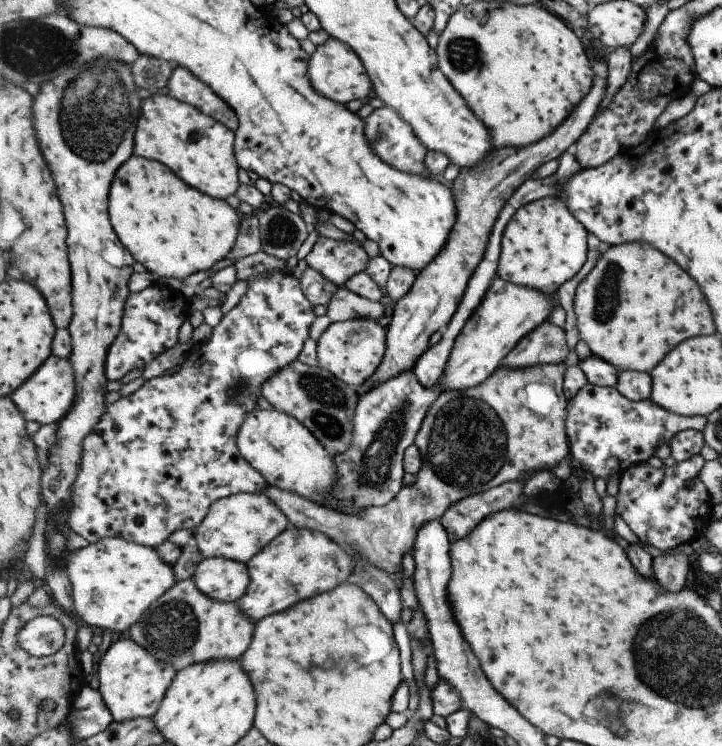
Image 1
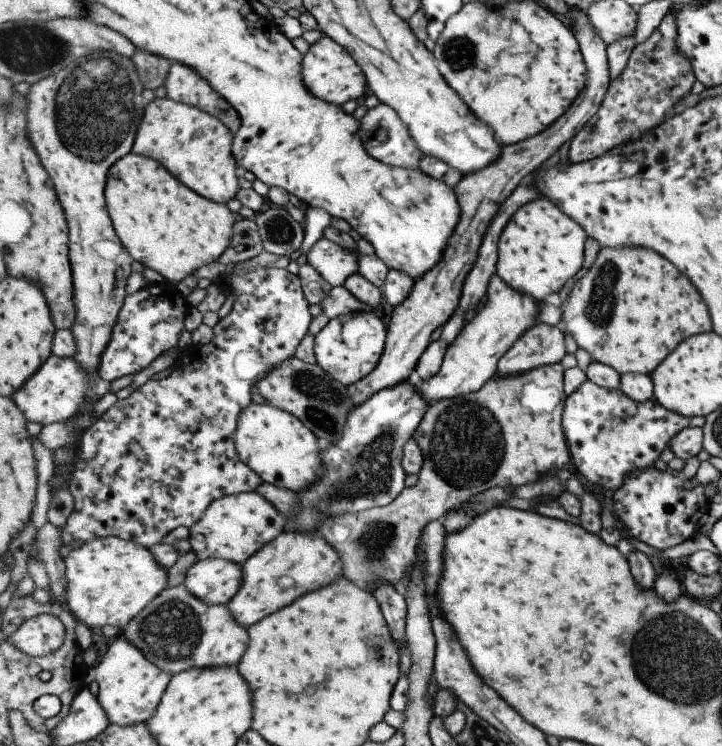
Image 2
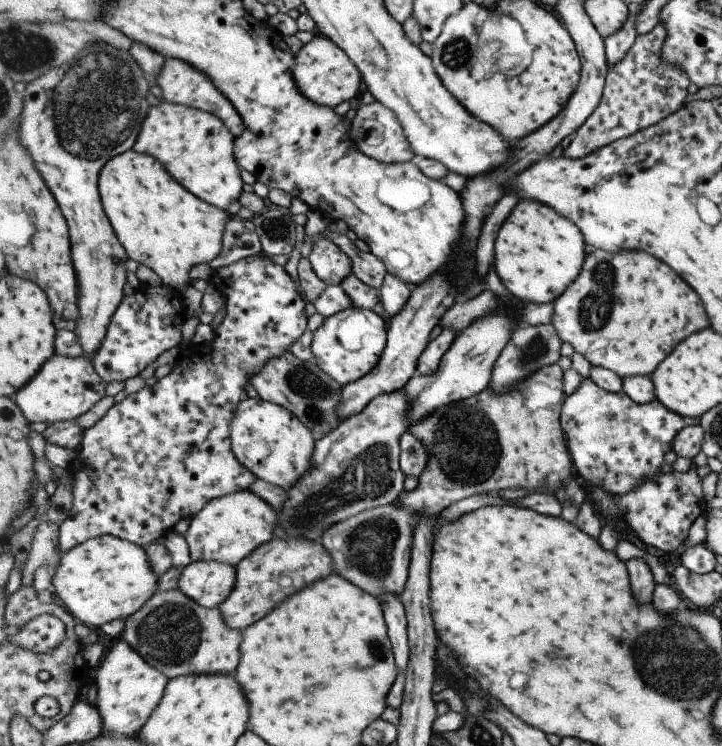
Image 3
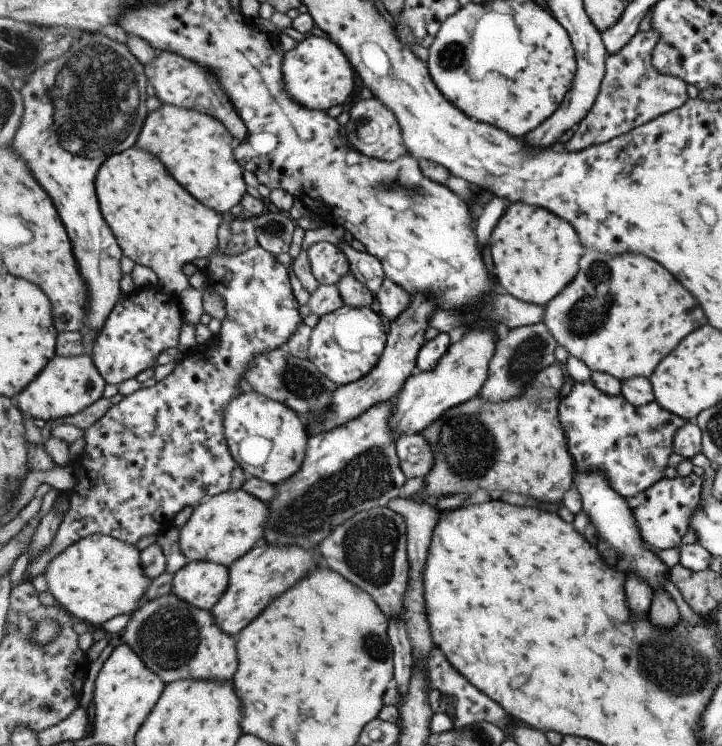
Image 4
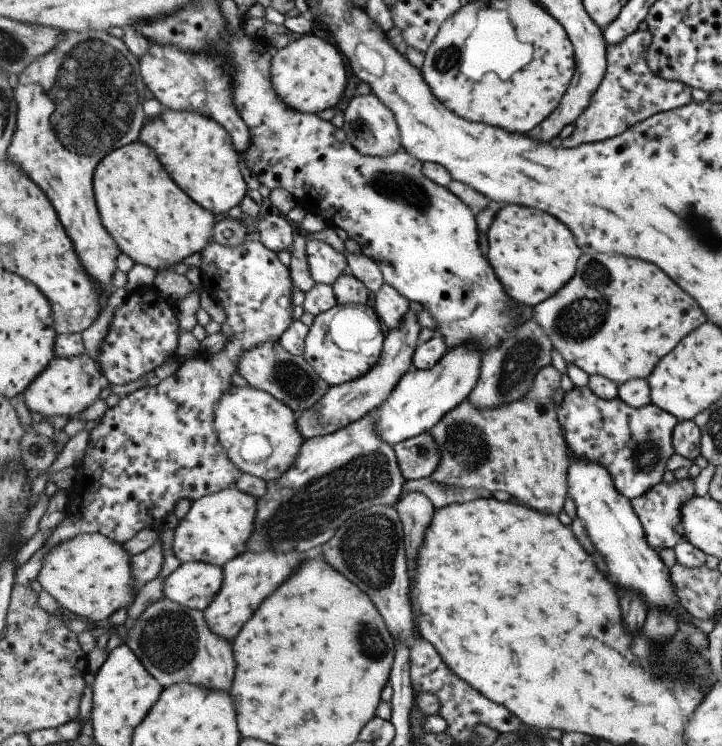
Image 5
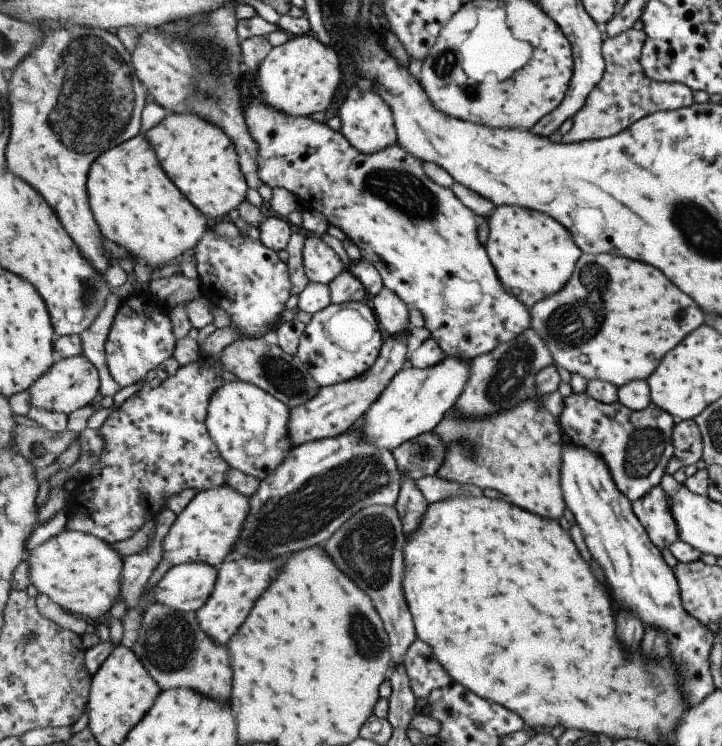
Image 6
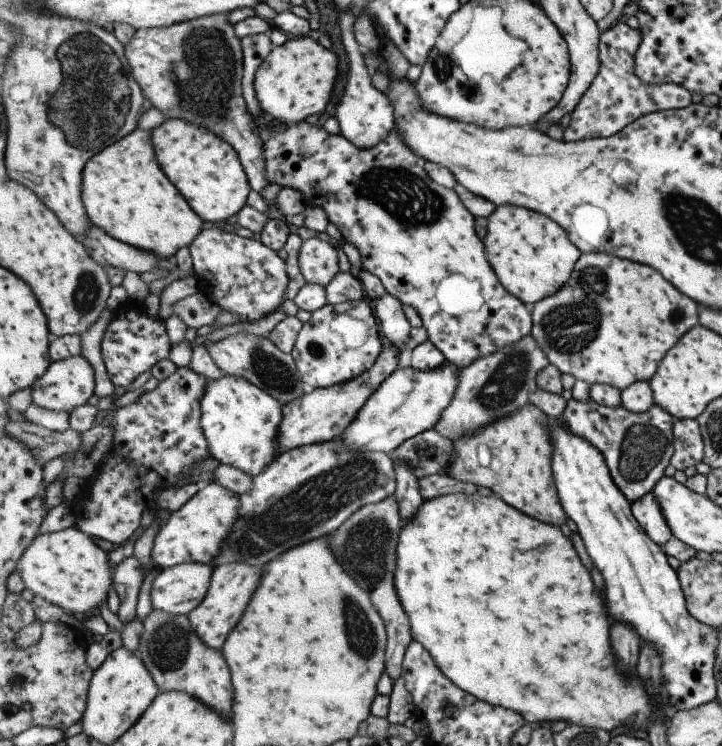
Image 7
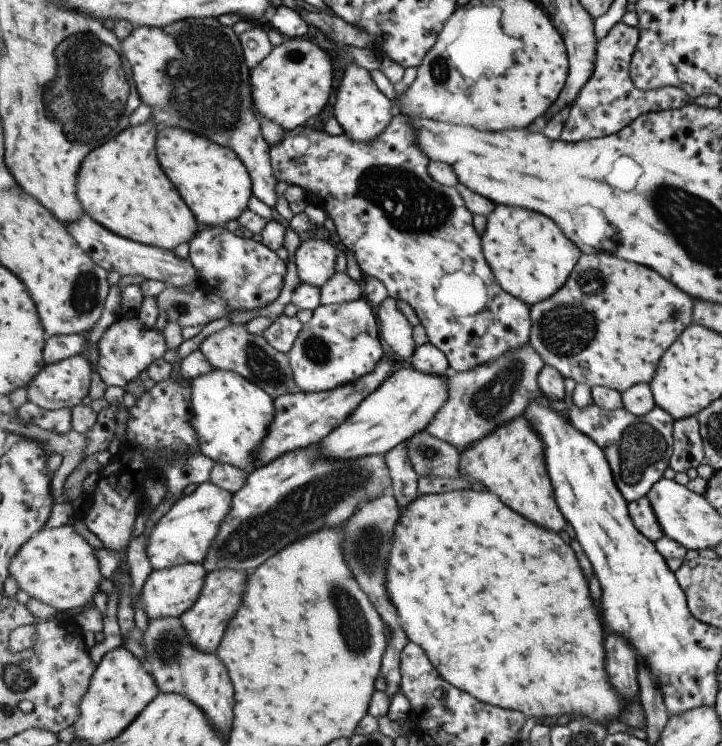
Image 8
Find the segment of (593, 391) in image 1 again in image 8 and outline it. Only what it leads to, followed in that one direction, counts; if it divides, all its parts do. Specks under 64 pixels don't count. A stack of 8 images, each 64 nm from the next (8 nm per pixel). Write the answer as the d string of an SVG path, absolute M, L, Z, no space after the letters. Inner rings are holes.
M595 402L585 408L572 404L565 415L577 430L589 435L605 450L617 486L629 503L648 496L670 467L674 453L675 418L659 405L649 414L638 417L625 408L605 411Z

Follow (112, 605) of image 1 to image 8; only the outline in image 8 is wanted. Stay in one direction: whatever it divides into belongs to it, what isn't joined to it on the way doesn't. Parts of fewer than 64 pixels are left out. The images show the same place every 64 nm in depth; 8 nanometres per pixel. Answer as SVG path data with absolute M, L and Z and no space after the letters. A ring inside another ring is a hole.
M71 524L54 529L45 527L40 533L32 536L10 564L10 577L15 577L16 582L19 583L23 597L31 596L62 612L83 611L85 608L89 608L95 600L97 592L101 590L104 579L95 548Z

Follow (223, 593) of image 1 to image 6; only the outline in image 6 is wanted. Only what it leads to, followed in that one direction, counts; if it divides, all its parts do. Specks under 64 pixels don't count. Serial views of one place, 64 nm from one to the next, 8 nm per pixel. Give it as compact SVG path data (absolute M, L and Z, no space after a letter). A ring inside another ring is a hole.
M200 562L173 566L155 585L154 602L171 606L171 611L197 612L216 589L218 569Z

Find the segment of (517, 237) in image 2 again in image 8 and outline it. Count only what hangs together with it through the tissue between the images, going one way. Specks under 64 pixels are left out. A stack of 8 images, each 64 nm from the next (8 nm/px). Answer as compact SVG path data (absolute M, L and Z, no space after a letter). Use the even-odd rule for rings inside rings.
M496 205L496 209L486 219L482 242L485 256L496 274L497 282L506 291L530 306L551 298L558 290L561 290L583 256L580 247L564 233L564 230L561 230L552 218L534 210L515 208L511 205Z

